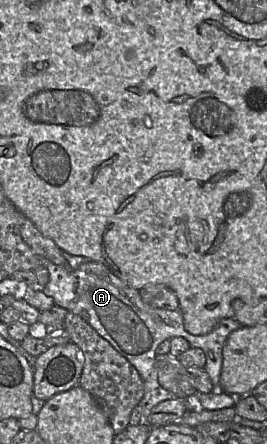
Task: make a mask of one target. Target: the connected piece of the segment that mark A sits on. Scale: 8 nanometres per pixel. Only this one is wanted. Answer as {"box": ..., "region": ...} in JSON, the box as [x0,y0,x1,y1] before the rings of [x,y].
{"box":[42,260,241,422],"region":[[[88,260],[77,269],[65,269],[52,262],[46,262],[49,280],[42,291],[53,298],[55,305],[79,315],[103,339],[132,364],[140,374],[144,383],[144,396],[138,406],[141,406],[142,420],[145,422],[154,406],[162,401],[173,399],[172,394],[163,389],[157,378],[155,366],[156,350],[159,344],[174,337],[184,338],[190,347],[199,348],[205,355],[204,371],[209,376],[213,391],[208,394],[195,392],[192,399],[192,409],[196,405],[204,410],[220,410],[235,406],[238,397],[231,396],[221,390],[220,376],[222,369],[222,351],[230,333],[241,325],[234,318],[222,319],[215,328],[206,335],[192,335],[184,329],[181,311],[154,308],[143,302],[140,293],[112,274],[103,264]]]}

